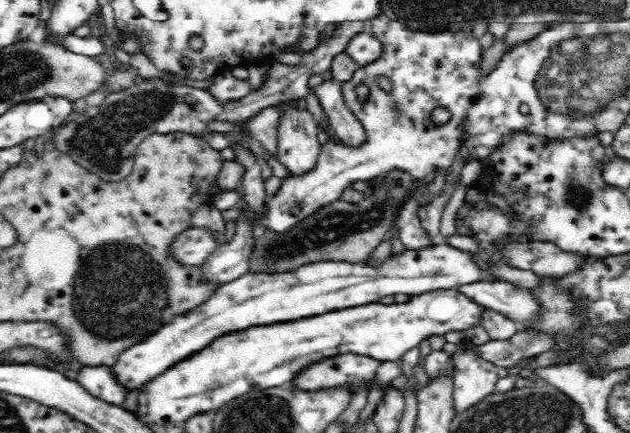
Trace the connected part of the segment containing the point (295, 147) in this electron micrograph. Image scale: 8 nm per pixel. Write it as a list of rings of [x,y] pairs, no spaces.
[[[307,109],[284,111],[274,156],[284,165],[288,177],[304,177],[316,169],[321,150],[318,132],[318,122]]]

